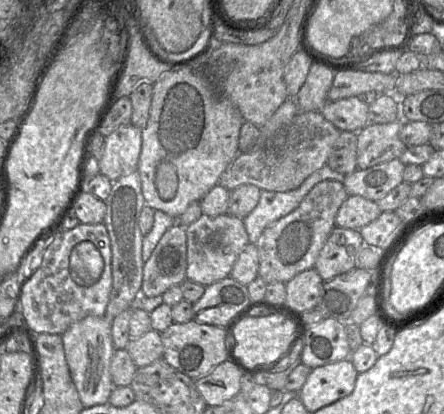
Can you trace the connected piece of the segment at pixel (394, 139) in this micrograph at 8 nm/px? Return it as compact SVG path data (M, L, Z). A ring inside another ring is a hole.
M396 120L394 122L391 123L386 123L386 124L373 124L373 123L368 123L363 129L361 129L360 131L357 132L357 168L358 169L367 169L367 168L371 168L373 166L376 166L378 164L384 163L384 162L388 162L391 161L393 159L399 159L401 157L401 155L407 150L407 146L401 141L400 139L400 130L403 126L403 122L414 122L414 121L404 121L404 120Z

